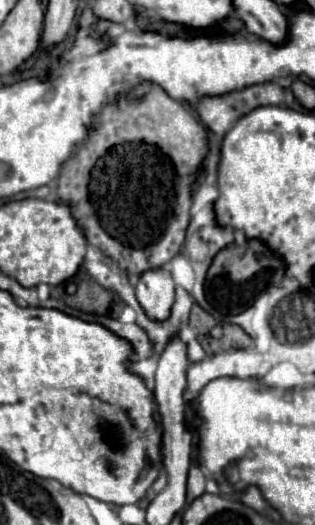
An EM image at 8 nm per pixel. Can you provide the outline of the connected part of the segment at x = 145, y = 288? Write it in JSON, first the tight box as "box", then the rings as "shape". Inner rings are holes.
{"box":[136,268,174,320],"shape":[[[150,268],[140,274],[136,298],[146,314],[154,320],[166,320],[174,302],[174,282],[164,268]]]}

